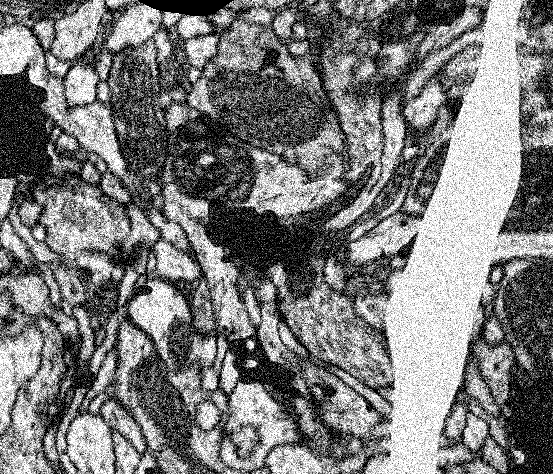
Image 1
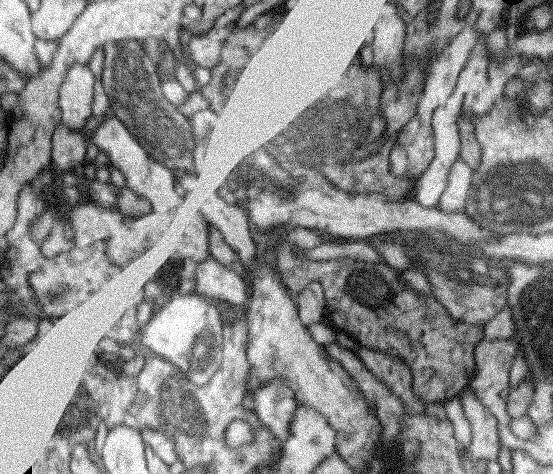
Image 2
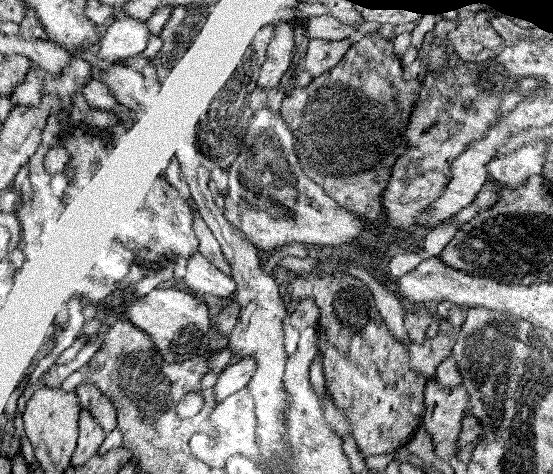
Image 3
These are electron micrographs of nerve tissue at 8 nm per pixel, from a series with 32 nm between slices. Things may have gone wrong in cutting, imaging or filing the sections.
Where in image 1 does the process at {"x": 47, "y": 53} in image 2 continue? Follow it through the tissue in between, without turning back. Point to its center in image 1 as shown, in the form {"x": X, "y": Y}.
{"x": 59, "y": 69}

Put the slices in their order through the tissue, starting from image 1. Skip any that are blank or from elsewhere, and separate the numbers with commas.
1, 3, 2

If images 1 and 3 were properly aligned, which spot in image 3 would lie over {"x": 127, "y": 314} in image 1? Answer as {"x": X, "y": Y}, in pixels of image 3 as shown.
{"x": 132, "y": 312}

